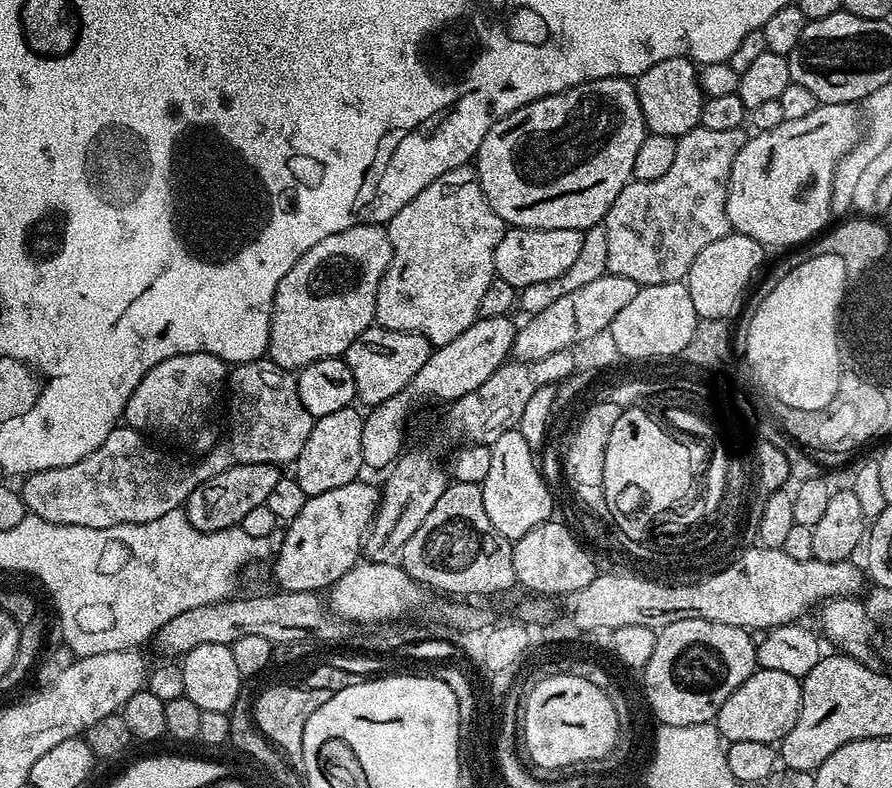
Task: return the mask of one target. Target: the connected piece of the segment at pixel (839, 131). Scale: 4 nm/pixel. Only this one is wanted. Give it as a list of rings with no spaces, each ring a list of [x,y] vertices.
[[[820,104],[810,110],[806,118],[784,119],[774,126],[774,130],[749,135],[734,158],[728,179],[726,210],[729,225],[741,236],[754,238],[765,246],[773,244],[776,248],[819,237],[829,227],[828,216],[833,215],[832,184],[839,160],[861,140],[862,116],[856,104]]]

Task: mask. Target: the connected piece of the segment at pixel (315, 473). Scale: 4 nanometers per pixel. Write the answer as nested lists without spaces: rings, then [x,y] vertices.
[[[356,406],[334,410],[334,414],[321,416],[313,423],[310,438],[306,438],[306,446],[302,446],[302,454],[298,454],[294,462],[294,478],[298,486],[302,486],[305,497],[326,494],[326,490],[338,490],[338,486],[357,483],[359,476],[356,475],[360,468],[365,467],[362,458],[364,416],[359,410]]]

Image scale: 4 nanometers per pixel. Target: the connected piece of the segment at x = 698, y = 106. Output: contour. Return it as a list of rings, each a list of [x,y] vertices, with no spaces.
[[[687,56],[666,58],[666,62],[654,62],[650,70],[635,77],[634,83],[638,94],[638,106],[642,106],[642,118],[648,132],[679,138],[700,127],[700,115],[706,97],[700,88],[697,65]]]

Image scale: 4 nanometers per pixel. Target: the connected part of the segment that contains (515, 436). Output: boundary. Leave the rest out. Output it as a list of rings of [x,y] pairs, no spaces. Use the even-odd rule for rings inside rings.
[[[518,430],[501,434],[490,447],[492,450],[490,474],[486,474],[482,485],[482,502],[486,506],[486,514],[494,525],[494,530],[498,530],[502,538],[515,542],[530,534],[534,526],[545,524],[546,521],[553,519],[552,494],[554,492],[544,480],[534,450]]]

